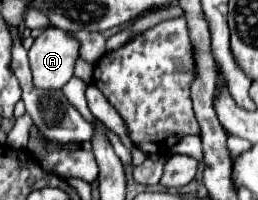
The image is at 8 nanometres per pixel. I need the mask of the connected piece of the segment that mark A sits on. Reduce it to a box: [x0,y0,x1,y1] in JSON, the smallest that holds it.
[29,28,79,90]

